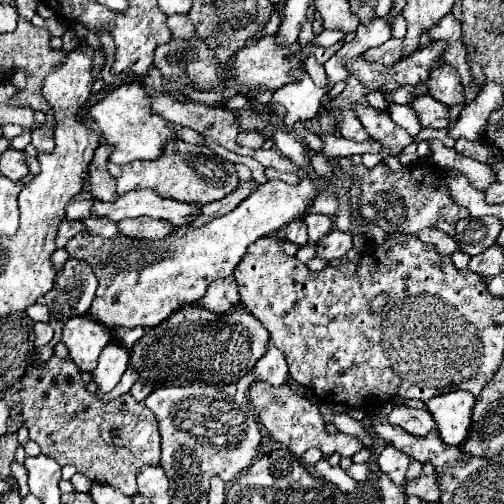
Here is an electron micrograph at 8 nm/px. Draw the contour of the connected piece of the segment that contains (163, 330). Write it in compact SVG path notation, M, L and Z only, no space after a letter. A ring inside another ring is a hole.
M184 306L184 310L178 310L170 318L166 318L162 324L154 328L146 328L144 338L132 346L132 368L140 372L142 382L156 382L160 386L188 386L188 384L212 384L212 386L224 386L230 382L238 382L242 376L246 376L254 364L262 358L262 354L268 348L268 330L248 310L236 308L230 314L216 314L208 312L204 308L196 306Z

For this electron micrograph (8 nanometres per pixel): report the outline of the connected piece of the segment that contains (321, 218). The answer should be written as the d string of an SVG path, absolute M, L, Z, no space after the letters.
M310 214L304 218L306 226L308 226L308 236L310 236L310 244L318 244L332 228L332 220L326 214Z

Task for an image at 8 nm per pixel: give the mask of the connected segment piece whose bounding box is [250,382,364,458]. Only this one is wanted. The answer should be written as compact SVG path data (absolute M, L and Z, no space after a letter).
M252 382L250 384L250 398L252 398L254 408L258 410L260 424L270 432L270 436L276 442L286 446L296 456L302 456L310 448L322 450L324 458L332 456L334 452L338 452L340 456L354 456L358 450L364 448L356 436L348 436L342 432L326 434L326 422L324 422L324 416L322 416L318 404L314 404L308 398L292 392L288 384L274 388L266 382Z

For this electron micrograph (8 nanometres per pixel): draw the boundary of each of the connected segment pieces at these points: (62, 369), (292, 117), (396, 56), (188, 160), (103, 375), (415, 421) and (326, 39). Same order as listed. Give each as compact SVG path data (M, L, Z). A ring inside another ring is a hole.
M52 356L48 362L32 366L22 378L20 398L30 440L42 448L44 456L54 458L60 466L74 464L90 480L108 482L132 496L137 493L136 470L160 462L160 434L154 412L144 402L136 402L130 392L110 402L90 394L72 358ZM116 476L124 476L120 478L120 482L124 480L122 486L116 484Z
M306 70L296 72L298 82L292 82L288 86L282 86L274 92L274 98L270 104L284 104L288 110L288 118L284 122L286 128L292 128L296 120L312 120L320 108L322 96L326 94L326 88L318 88Z
M392 38L392 40L384 42L382 46L364 52L364 58L372 60L372 62L382 62L382 64L394 64L394 62L404 58L404 54L402 54L402 40Z
M182 140L168 144L164 156L152 162L130 162L126 166L116 166L114 172L118 194L126 194L138 188L154 188L158 194L168 194L170 198L178 198L180 202L196 202L208 204L214 200L222 200L232 194L240 180L232 162L216 156L208 146L194 146Z
M108 344L100 354L98 368L92 372L94 382L100 386L102 392L114 390L114 386L126 372L128 364L130 364L130 350L120 344Z
M394 406L394 410L388 416L388 422L392 426L400 426L410 434L424 436L434 428L434 418L426 410L414 410L406 406Z
M324 30L322 34L316 36L316 44L318 46L332 46L336 42L340 42L344 38L344 34L340 30Z

